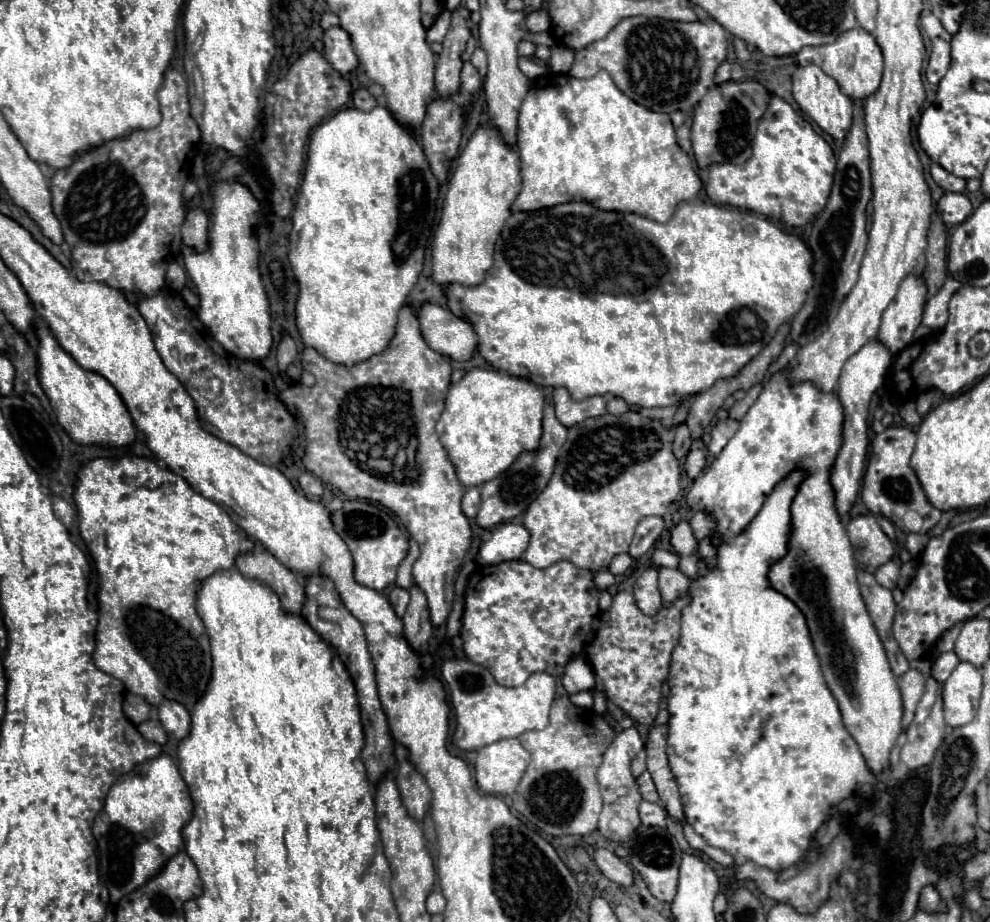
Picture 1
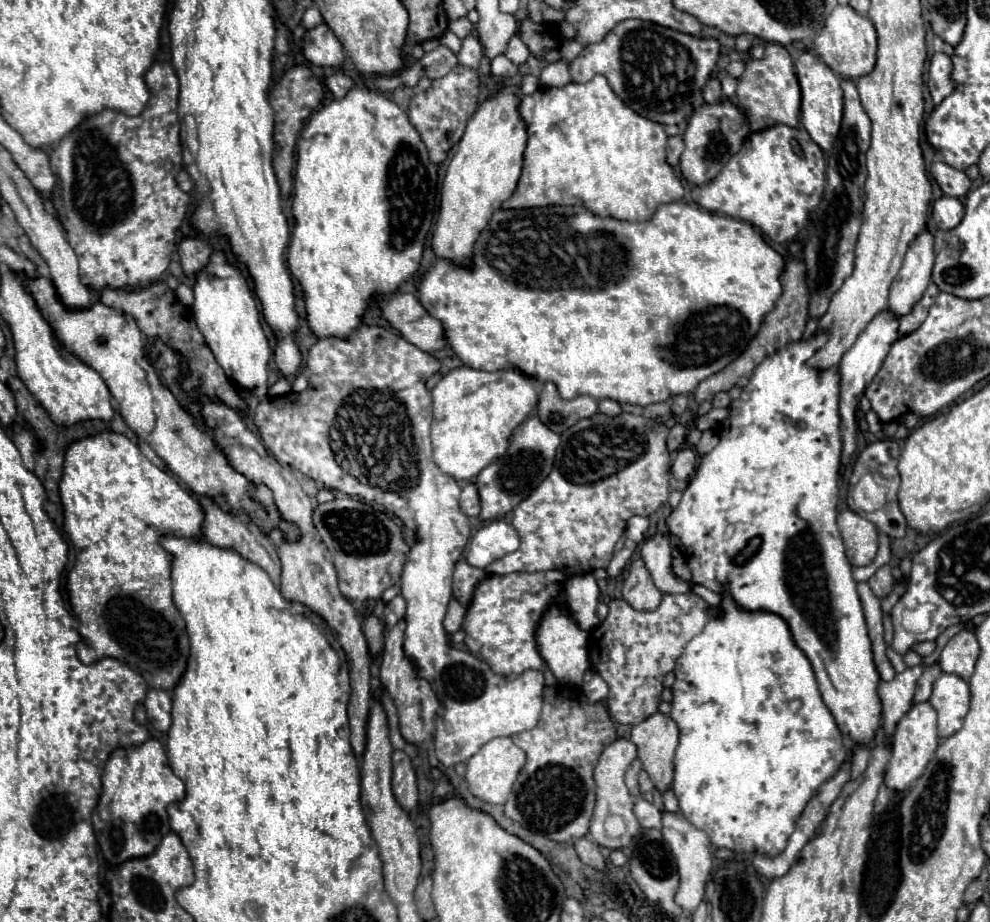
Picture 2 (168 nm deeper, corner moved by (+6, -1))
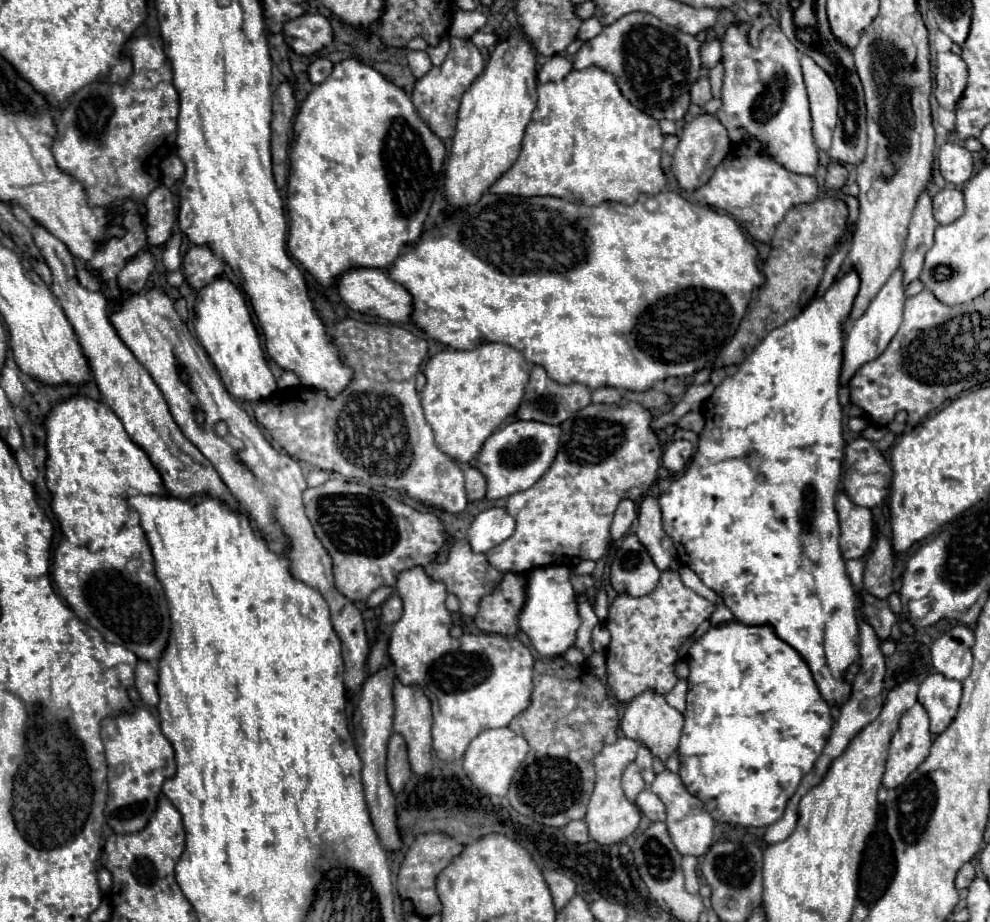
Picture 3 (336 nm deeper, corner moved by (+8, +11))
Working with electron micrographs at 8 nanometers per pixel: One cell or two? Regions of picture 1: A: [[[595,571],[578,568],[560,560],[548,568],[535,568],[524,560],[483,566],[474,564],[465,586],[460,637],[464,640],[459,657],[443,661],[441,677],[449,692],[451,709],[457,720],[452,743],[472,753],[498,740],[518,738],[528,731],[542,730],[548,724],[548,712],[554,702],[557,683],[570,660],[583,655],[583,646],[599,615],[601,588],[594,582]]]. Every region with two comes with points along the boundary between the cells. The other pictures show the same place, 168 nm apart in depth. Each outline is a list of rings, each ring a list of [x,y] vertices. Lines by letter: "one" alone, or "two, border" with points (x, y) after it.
A: two, border (462, 656), (481, 665), (501, 685), (519, 685), (534, 672), (549, 673), (558, 680)

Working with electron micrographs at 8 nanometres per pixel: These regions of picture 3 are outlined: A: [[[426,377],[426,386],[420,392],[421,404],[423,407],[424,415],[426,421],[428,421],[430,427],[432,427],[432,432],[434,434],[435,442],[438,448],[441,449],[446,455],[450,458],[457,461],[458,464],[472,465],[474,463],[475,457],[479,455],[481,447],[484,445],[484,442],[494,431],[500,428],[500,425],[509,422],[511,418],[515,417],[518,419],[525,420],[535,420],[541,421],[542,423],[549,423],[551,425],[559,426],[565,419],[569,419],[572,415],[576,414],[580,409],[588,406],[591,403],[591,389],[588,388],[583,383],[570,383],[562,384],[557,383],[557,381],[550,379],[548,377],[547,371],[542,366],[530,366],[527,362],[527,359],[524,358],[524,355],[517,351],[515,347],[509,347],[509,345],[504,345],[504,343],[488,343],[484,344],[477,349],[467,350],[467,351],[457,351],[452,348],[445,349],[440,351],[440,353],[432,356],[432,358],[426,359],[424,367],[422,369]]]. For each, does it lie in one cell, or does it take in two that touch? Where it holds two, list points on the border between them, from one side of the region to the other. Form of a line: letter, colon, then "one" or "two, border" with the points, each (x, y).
A: two, border (530, 366), (528, 370), (529, 381), (525, 386), (515, 416)

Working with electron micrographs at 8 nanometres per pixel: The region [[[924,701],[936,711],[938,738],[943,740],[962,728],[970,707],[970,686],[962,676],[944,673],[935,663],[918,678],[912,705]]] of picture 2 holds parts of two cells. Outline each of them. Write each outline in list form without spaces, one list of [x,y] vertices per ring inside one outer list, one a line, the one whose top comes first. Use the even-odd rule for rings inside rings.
[[[936,663],[925,667],[922,676],[918,678],[917,687],[912,699],[912,705],[928,701],[928,698],[930,698],[930,694],[932,693],[933,684],[942,673],[943,671],[940,670]]]
[[[942,673],[928,698],[937,714],[938,738],[943,740],[962,728],[970,707],[970,686],[962,676]]]

